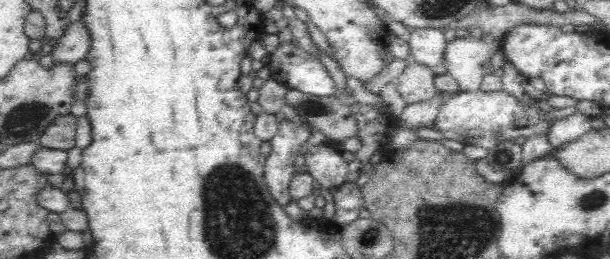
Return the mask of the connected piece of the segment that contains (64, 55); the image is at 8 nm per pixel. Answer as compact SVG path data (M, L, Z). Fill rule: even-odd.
M82 17L79 21L70 22L59 37L52 39L46 60L55 64L75 64L85 60L90 45L91 36Z

